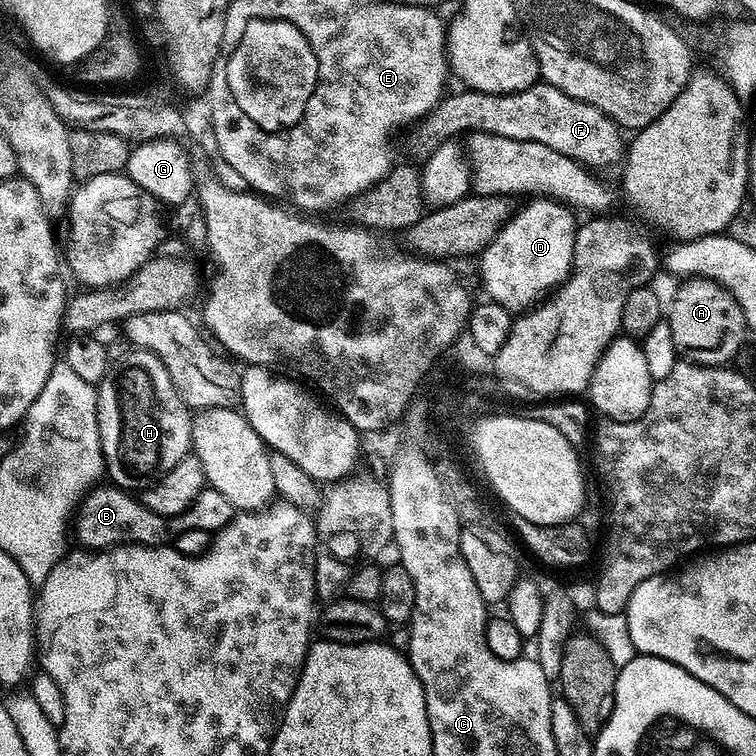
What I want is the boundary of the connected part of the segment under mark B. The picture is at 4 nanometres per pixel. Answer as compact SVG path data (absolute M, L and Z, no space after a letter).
M107 486L108 488L93 487L92 491L80 501L78 511L74 516L74 536L81 540L83 547L88 550L103 550L117 544L146 544L160 546L168 536L168 524L172 524L173 533L197 528L215 534L232 521L238 510L218 490L205 486L198 494L196 501L180 516L173 516L171 520L166 516L159 516L141 504L135 495L129 494L123 488Z

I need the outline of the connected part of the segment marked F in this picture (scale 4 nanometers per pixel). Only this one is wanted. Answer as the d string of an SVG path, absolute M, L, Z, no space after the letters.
M538 82L526 90L508 92L504 96L475 90L460 90L457 96L445 95L415 128L416 144L424 154L451 141L458 132L489 132L502 138L542 142L542 146L566 154L566 158L577 160L589 170L600 170L596 168L604 168L607 164L619 165L626 152L626 140L620 137L622 129L619 124L602 114L602 110L578 98L570 98L570 94L547 82Z

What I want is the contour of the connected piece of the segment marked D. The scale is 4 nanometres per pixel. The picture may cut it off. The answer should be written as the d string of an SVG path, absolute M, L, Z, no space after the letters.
M532 198L524 209L508 217L500 233L479 253L480 280L484 283L484 292L493 304L501 304L507 312L523 313L539 305L553 290L568 279L572 270L572 255L578 220L575 220L573 209L547 198Z

